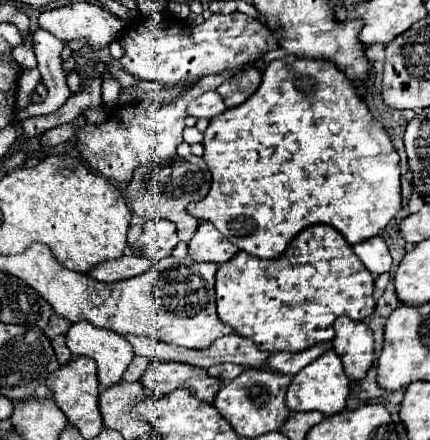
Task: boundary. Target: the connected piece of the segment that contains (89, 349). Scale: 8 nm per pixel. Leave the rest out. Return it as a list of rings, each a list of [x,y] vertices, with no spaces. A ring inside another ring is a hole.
[[[87,321],[73,323],[65,337],[67,347],[73,355],[85,355],[95,359],[97,377],[101,387],[105,389],[121,381],[127,365],[135,357],[131,343],[123,335]]]

